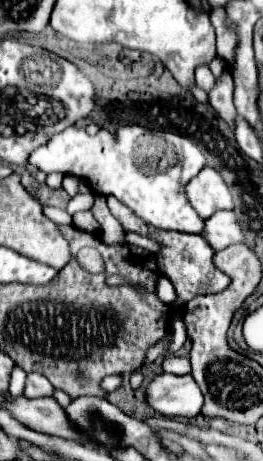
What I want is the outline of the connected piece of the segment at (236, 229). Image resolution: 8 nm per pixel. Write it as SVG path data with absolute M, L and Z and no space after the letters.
M221 210L221 212L215 212L211 218L207 218L205 230L201 236L205 236L205 240L215 250L223 250L231 244L245 242L245 234L241 230L235 210Z

